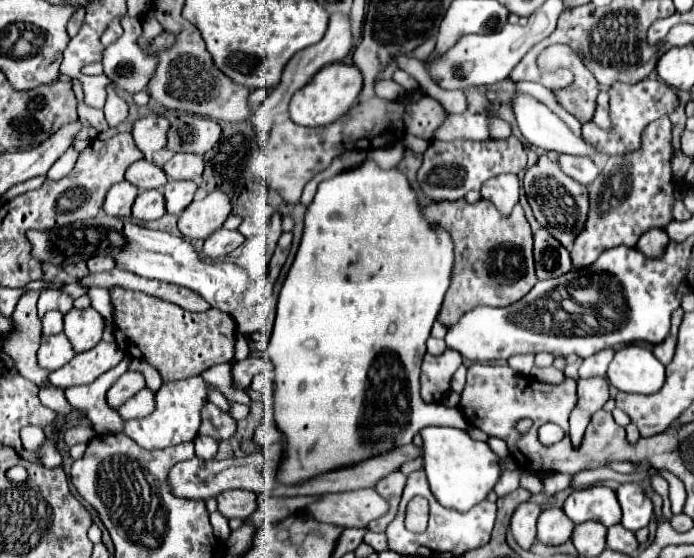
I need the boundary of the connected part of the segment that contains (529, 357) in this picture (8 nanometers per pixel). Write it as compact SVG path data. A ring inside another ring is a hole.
M522 354L522 356L512 356L508 360L510 368L516 372L516 374L522 374L522 376L528 376L530 374L530 368L534 364L534 354Z

